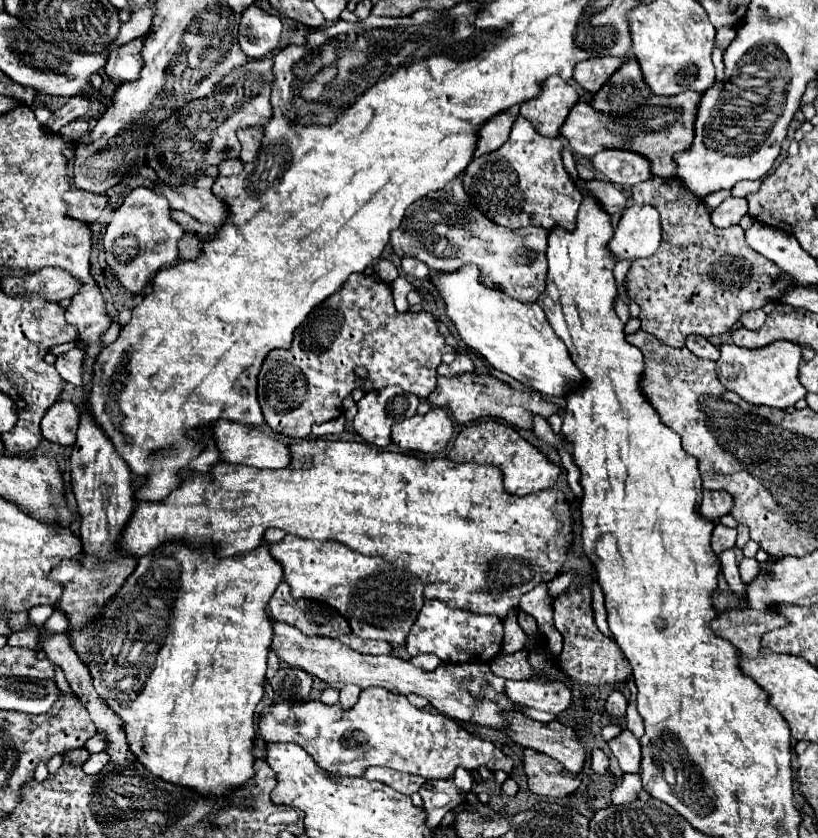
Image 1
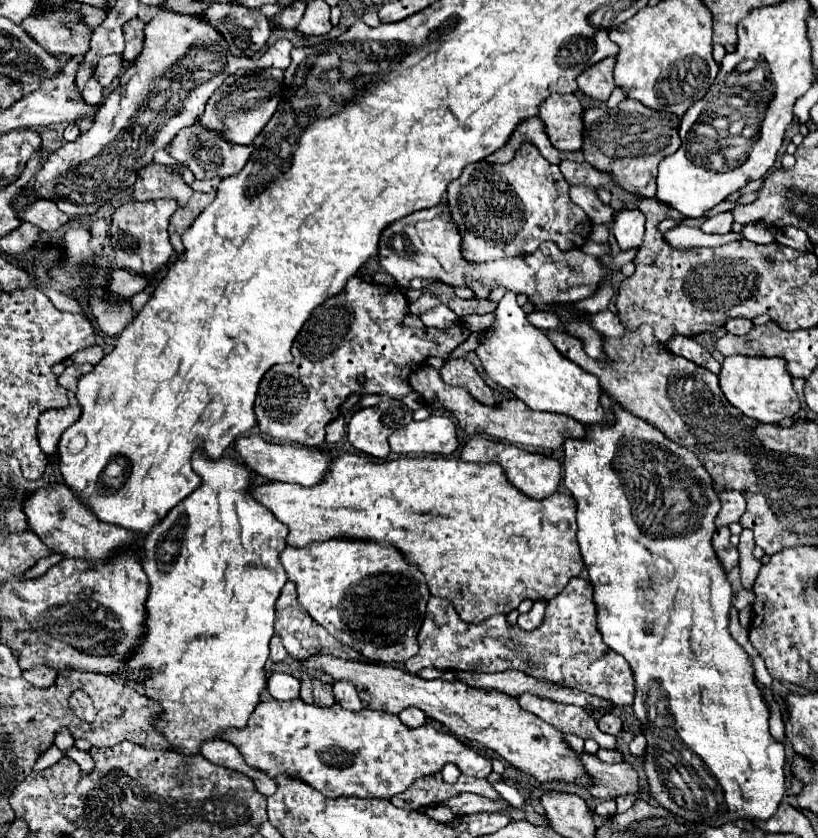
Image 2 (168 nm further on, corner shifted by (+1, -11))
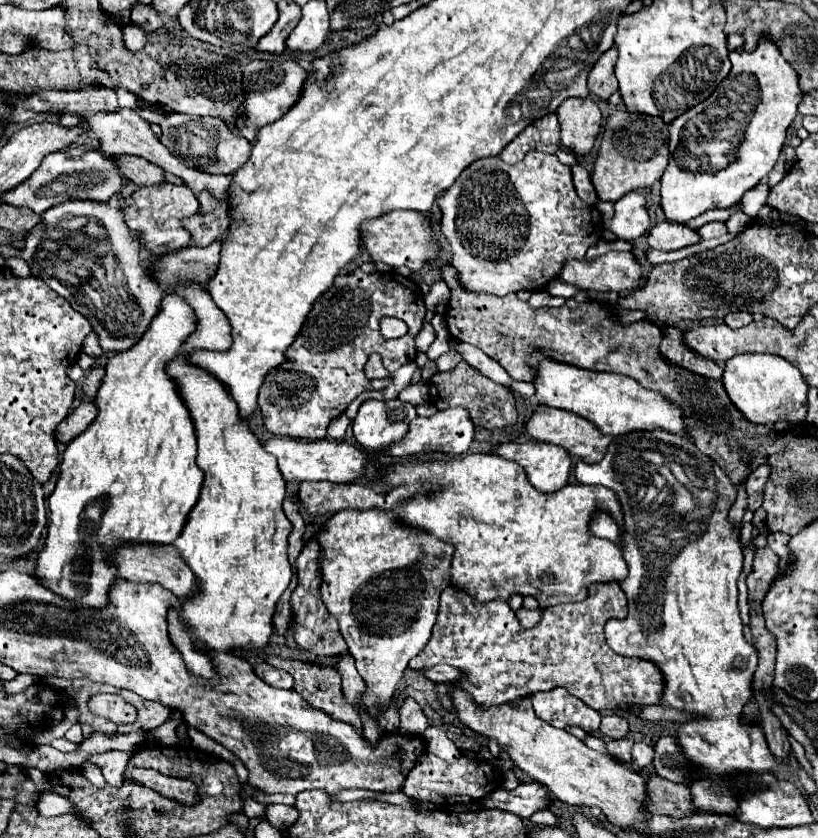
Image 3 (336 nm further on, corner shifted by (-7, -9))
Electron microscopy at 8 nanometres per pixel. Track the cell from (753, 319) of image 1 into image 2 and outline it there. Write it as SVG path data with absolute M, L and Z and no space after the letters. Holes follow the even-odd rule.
M732 318L732 320L728 320L726 324L724 324L724 328L728 330L728 332L732 332L732 334L744 334L748 328L752 328L754 324L752 324L752 320L746 320L746 318Z

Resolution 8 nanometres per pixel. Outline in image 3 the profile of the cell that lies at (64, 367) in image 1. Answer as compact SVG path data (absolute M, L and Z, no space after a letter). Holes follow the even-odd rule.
M94 366L94 368L86 374L86 378L84 378L84 382L82 382L82 390L84 390L86 396L90 396L90 398L96 396L96 392L98 392L98 388L100 388L100 382L102 382L102 376L104 376L104 368L102 368L102 366Z

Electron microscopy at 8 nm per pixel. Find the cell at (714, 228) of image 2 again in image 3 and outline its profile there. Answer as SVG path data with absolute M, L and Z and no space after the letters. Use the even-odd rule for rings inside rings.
M710 222L710 224L702 226L702 228L698 228L698 234L700 234L700 238L704 238L704 240L718 238L718 236L722 236L722 234L726 234L726 232L728 232L728 228L726 228L724 222Z

